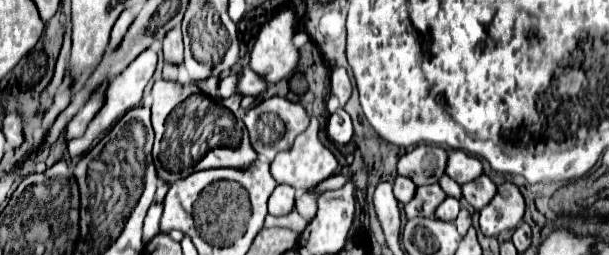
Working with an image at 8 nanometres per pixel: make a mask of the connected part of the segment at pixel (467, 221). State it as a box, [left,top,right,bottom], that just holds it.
[454,208,472,236]

